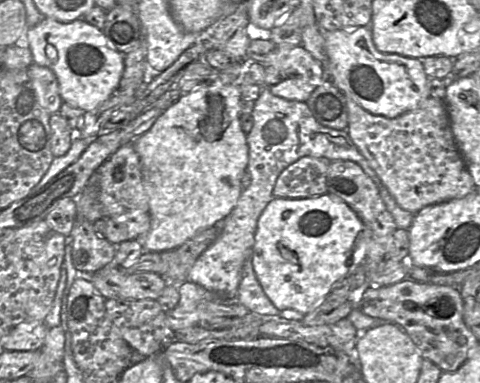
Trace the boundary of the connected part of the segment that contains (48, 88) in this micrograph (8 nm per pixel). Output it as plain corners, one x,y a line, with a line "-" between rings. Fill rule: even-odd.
34,62
27,68
33,81
40,104
50,113
58,113
63,100
60,95
59,83
55,73

